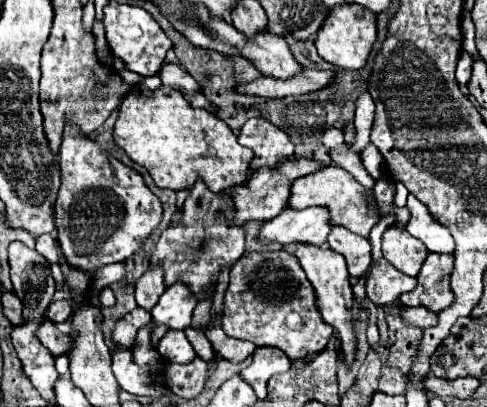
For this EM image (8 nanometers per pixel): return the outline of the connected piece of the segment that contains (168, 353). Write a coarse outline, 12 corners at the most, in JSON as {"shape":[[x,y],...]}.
{"shape":[[182,330],[158,342],[164,362],[186,364],[196,356]]}

